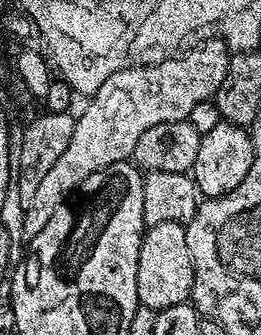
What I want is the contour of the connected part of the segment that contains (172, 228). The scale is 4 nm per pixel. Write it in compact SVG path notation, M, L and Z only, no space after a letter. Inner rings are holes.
M159 222L159 226L146 228L139 246L137 303L143 308L160 310L167 306L184 304L193 295L193 267L191 250L187 250L185 225L179 222Z

